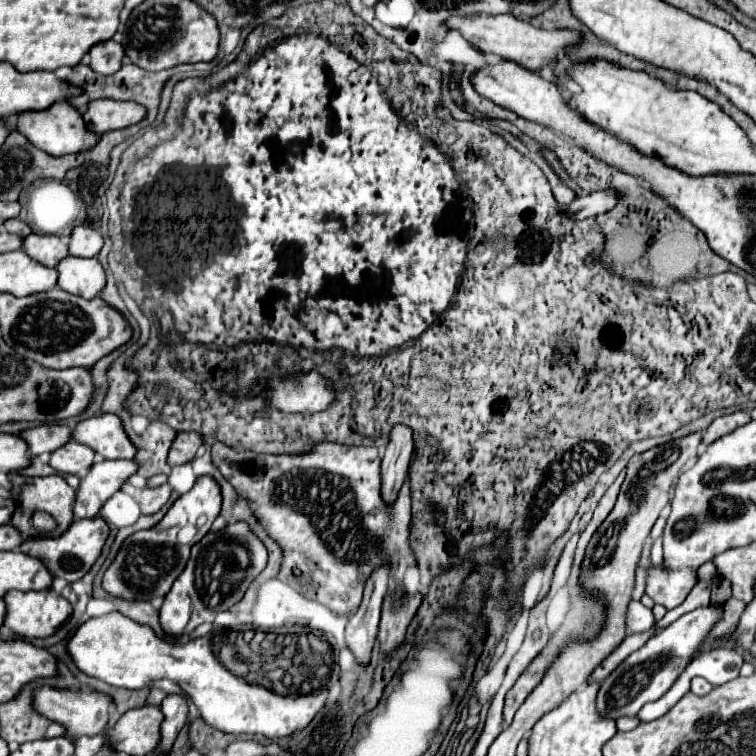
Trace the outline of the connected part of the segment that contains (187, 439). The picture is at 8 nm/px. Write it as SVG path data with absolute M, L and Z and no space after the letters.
M179 432L169 450L169 464L171 466L187 464L189 460L195 458L195 452L201 444L203 444L203 436L199 436L199 432Z

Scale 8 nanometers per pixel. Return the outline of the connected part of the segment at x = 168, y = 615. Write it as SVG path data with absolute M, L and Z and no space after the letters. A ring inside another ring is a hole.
M229 522L219 532L207 532L191 548L191 558L167 592L161 614L161 626L167 634L187 636L195 626L203 622L213 622L215 616L223 610L229 610L237 604L247 592L249 584L263 572L267 564L265 544L251 532L245 522Z

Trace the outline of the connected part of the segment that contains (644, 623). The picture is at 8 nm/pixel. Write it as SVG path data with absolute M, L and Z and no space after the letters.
M631 600L629 608L627 608L625 624L627 624L627 630L631 630L631 632L645 632L653 626L653 614L641 602Z

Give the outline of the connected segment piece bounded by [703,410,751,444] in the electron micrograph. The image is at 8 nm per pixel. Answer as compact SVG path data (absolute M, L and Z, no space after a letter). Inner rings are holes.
M743 410L733 412L733 414L727 414L727 416L719 416L719 418L715 418L715 420L709 424L709 428L703 432L703 442L705 442L705 444L711 444L711 442L715 442L719 436L725 436L725 434L733 432L735 428L747 424L749 420L751 420L749 412L743 412Z

